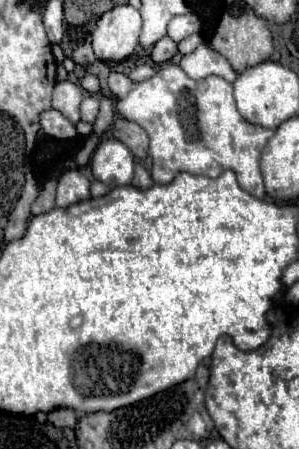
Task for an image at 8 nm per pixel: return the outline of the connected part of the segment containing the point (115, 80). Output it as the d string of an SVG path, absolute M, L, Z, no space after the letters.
M166 62L152 78L140 84L132 84L128 76L112 72L108 86L116 94L118 112L148 132L152 180L156 184L170 184L180 172L214 178L232 170L244 192L258 200L266 198L260 158L274 130L252 124L238 112L230 82L220 76L192 80L176 62Z

